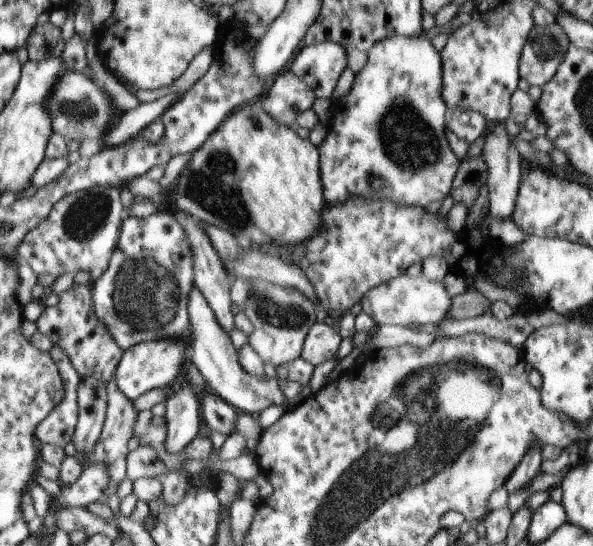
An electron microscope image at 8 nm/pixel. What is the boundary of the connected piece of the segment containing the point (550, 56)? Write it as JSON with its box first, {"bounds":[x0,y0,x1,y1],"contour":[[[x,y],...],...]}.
{"bounds":[519,21,569,88],"contour":[[[553,21],[549,26],[534,26],[519,56],[519,78],[541,88],[555,74],[569,44],[557,22]]]}

